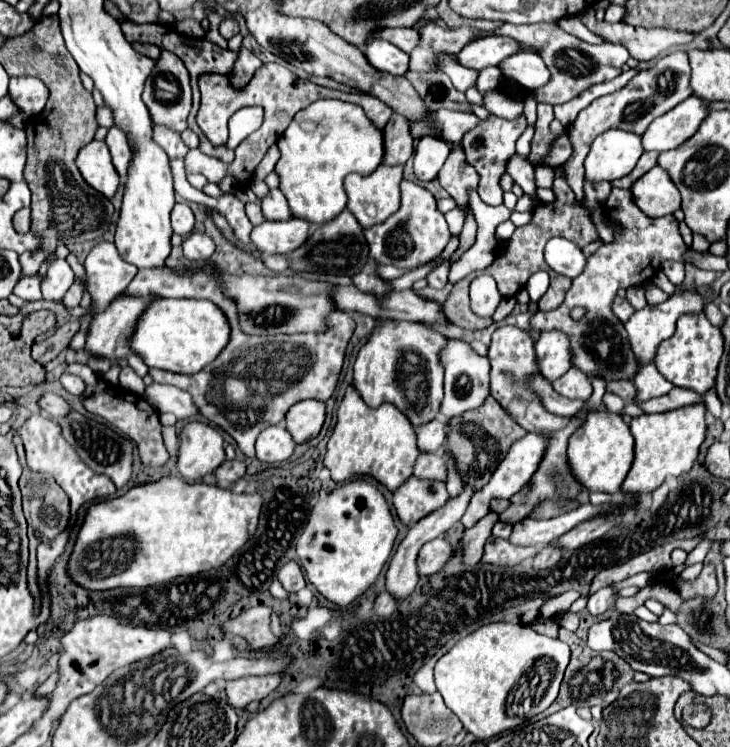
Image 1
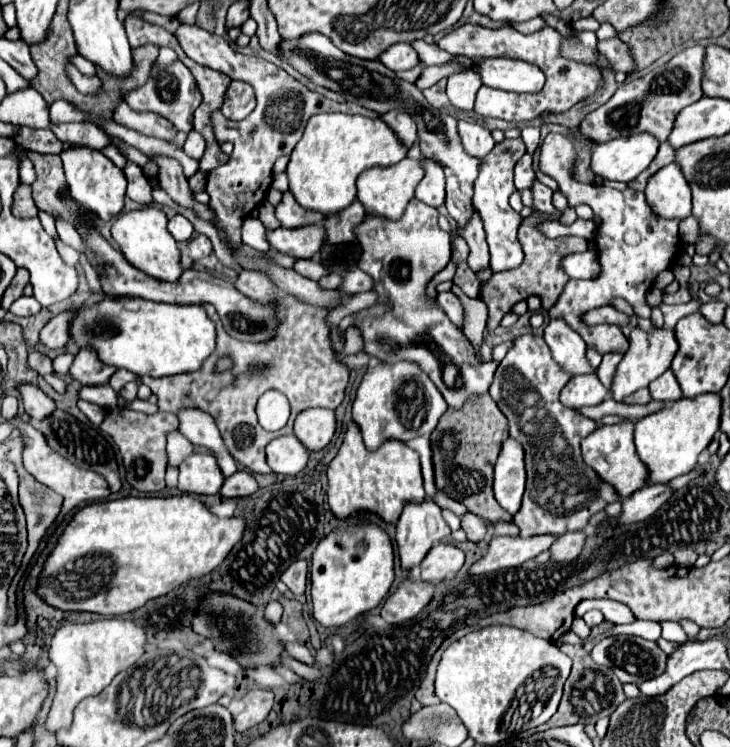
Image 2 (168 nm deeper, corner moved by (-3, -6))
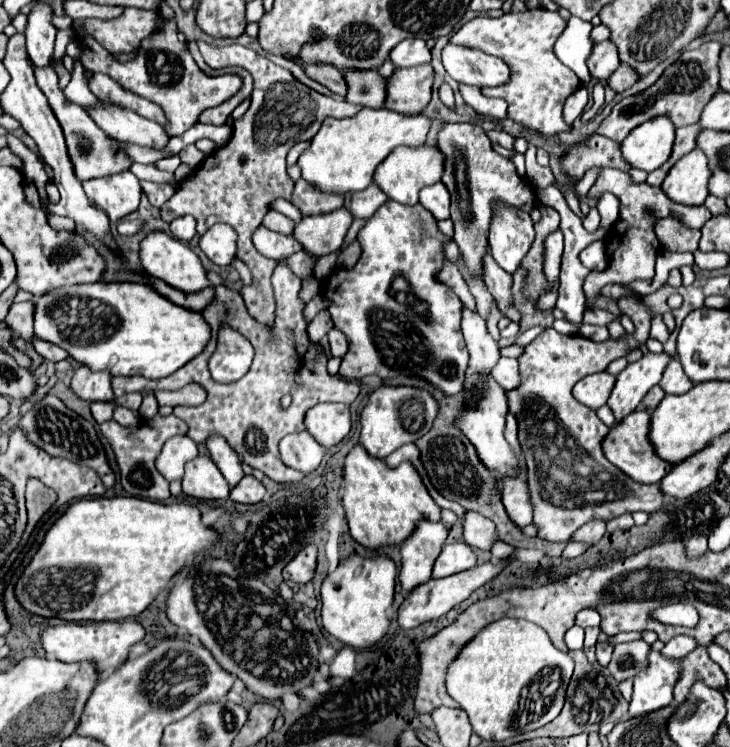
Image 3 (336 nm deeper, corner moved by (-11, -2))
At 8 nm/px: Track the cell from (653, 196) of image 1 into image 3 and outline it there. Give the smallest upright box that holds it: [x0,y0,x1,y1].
[662,148,708,206]

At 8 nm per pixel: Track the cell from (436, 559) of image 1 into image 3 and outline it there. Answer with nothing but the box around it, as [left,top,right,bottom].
[432,542,476,578]

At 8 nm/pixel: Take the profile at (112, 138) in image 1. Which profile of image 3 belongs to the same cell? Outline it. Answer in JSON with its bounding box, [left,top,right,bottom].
[140,180,174,206]

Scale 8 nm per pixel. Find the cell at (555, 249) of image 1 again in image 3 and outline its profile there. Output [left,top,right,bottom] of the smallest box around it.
[580,240,608,270]

